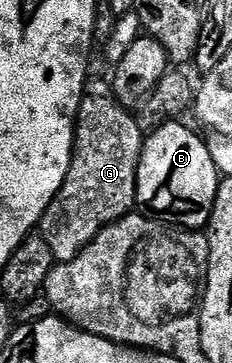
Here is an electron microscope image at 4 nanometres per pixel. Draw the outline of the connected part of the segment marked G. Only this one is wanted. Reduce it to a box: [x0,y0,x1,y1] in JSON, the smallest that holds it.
[39,76,145,264]

